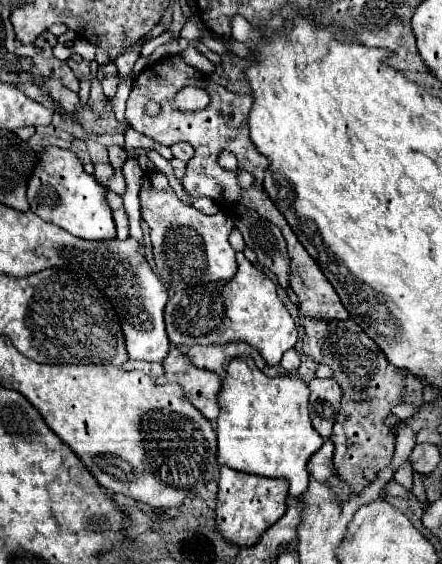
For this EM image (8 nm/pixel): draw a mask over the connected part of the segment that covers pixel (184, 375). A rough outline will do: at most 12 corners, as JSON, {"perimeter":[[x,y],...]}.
{"perimeter":[[171,346],[157,384],[177,382],[207,418],[219,414],[221,378]]}

